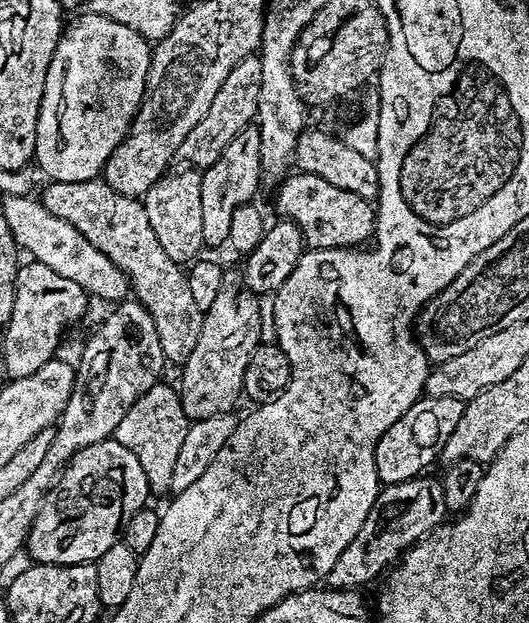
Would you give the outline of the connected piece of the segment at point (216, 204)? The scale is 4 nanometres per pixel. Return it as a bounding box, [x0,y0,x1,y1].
[201,126,261,248]

